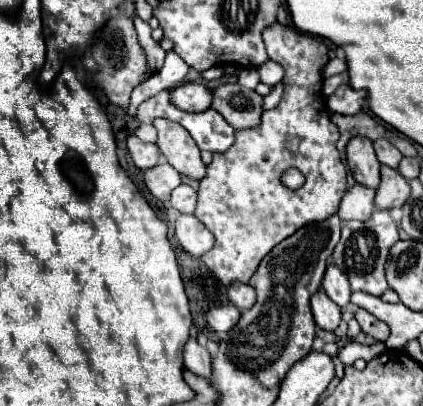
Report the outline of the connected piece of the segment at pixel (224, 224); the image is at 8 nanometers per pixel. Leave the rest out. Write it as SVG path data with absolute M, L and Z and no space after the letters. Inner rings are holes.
M273 22L263 30L263 42L269 58L281 64L285 70L281 80L283 98L277 108L263 112L259 126L235 132L235 142L227 152L213 154L211 164L207 164L207 174L199 184L195 208L195 216L215 236L215 246L201 260L223 286L229 286L231 282L249 282L263 256L267 256L281 240L297 232L301 226L309 222L323 222L333 216L347 190L347 170L341 162L339 150L335 148L335 142L339 140L339 128L331 122L325 96L321 92L323 66L329 62L329 44L317 36L303 34L293 26L283 26L279 22ZM289 168L297 168L305 176L303 188L291 190L281 182L283 172Z

